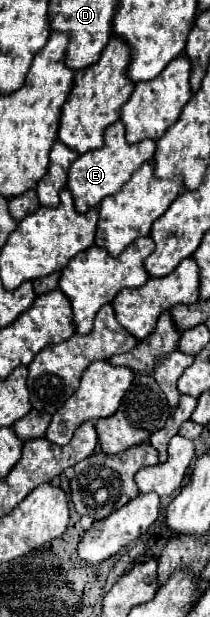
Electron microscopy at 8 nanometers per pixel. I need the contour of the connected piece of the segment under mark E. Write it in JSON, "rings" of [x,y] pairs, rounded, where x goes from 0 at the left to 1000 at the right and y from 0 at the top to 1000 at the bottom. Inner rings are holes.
{"rings":[[[552,196],[543,203],[524,203],[505,209],[495,235],[476,241],[448,241],[448,245],[381,251],[352,261],[352,267],[333,267],[324,306],[352,319],[352,332],[362,332],[371,345],[400,345],[400,342],[457,335],[495,319],[562,313],[590,303],[590,297],[638,284],[638,277],[657,277],[676,271],[676,264],[695,264],[705,258],[733,254],[743,229],[686,225],[686,229],[629,235],[600,229],[590,216],[600,216],[600,209],[581,206],[571,196]]]}

